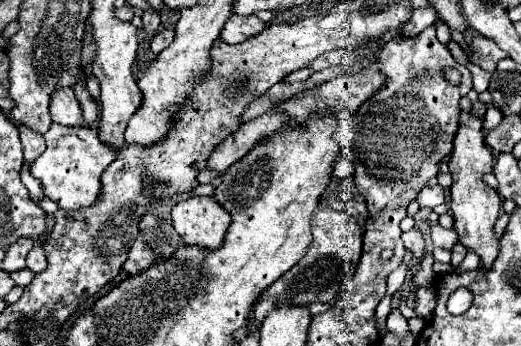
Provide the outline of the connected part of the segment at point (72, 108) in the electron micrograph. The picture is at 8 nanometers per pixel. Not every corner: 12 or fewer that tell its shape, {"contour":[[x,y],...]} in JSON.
{"contour":[[71,88],[51,98],[51,120],[83,126],[83,110]]}

